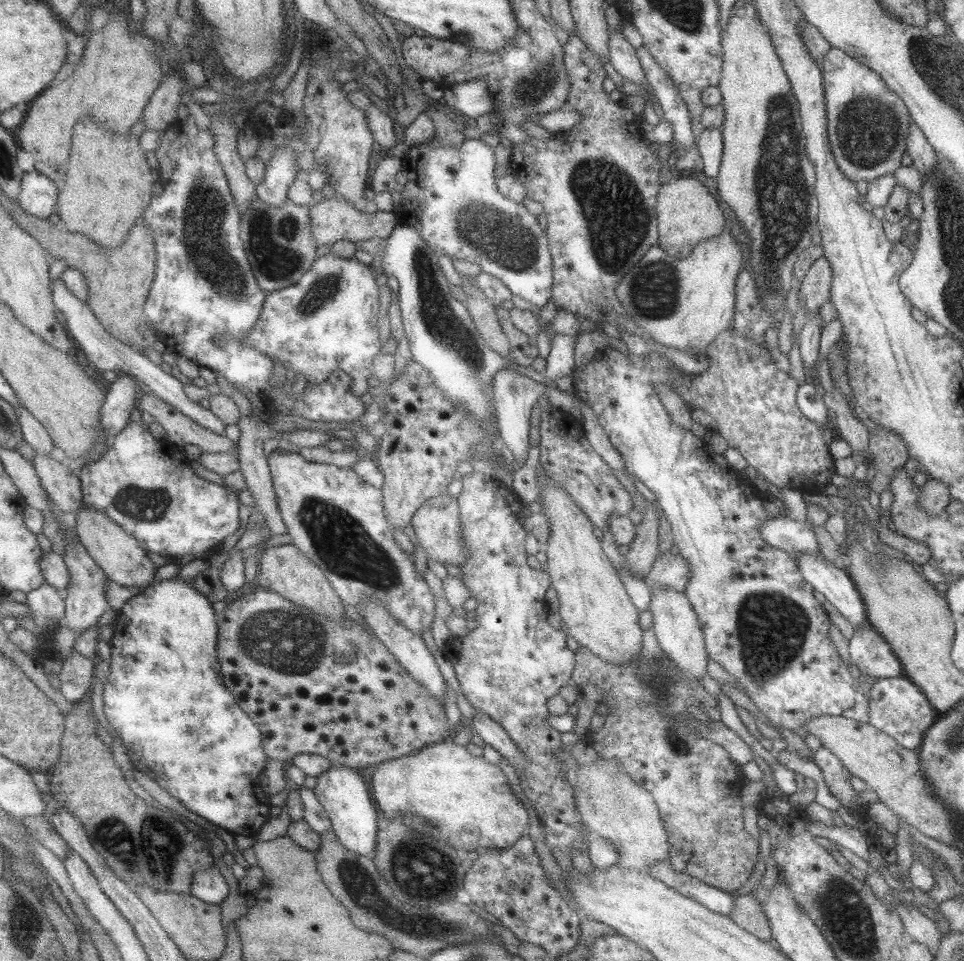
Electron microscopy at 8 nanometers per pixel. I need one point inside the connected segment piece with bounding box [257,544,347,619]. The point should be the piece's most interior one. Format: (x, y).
(283, 569)

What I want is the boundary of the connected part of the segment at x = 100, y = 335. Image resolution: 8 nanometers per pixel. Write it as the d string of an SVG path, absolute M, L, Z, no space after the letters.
M58 278L56 282L53 282L52 294L57 309L59 309L66 318L65 327L76 340L77 344L79 344L84 358L88 362L93 362L97 370L102 372L105 372L105 370L114 370L122 374L132 375L141 387L149 393L163 400L163 402L174 406L181 414L193 419L193 422L203 425L215 431L215 434L219 434L219 436L225 438L225 433L223 433L225 425L209 409L203 409L199 403L191 402L185 396L182 383L169 373L161 371L159 365L155 365L149 361L144 353L137 352L129 345L125 345L120 340L113 338L113 336L99 324L97 315L91 310L89 304L77 298L77 296L67 288L62 278Z

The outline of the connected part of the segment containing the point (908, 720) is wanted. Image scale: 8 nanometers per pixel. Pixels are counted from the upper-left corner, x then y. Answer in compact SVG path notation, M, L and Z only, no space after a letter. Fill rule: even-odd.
M904 676L881 678L870 687L866 721L897 741L903 748L917 750L927 730L939 713L929 705L925 695Z

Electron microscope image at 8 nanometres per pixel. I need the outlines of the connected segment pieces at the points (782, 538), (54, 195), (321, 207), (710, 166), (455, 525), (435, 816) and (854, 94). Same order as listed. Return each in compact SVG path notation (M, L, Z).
M807 504L807 522L797 522L787 515L779 515L761 522L758 531L761 540L791 556L803 553L820 555L812 528L821 528L827 517L827 512L821 507Z
M29 167L29 172L23 175L19 200L29 214L39 219L48 219L55 212L55 206L58 206L60 189L49 176L36 171L30 172Z
M338 197L328 200L323 199L319 203L311 203L308 206L308 215L309 231L311 231L311 237L317 245L332 245L337 240L349 240L349 242L359 244L370 238L383 239L385 242L387 237L391 235L395 224L397 224L397 219L392 212L375 211L373 215L366 214L363 213L363 210Z
M700 129L696 131L696 138L699 156L703 160L703 174L709 178L716 178L722 158L722 134L720 129Z
M443 494L427 499L411 517L410 524L418 540L418 546L433 560L443 564L458 564L464 559L462 540L460 540L459 509L456 497Z
M450 738L377 763L371 778L371 790L375 804L386 818L400 818L408 830L448 844L455 850L510 847L528 828L527 813L511 792L510 784L498 765L486 762L482 756L469 754L466 747L453 743Z
M830 47L820 69L826 133L839 171L853 183L865 180L867 184L883 174L895 173L906 150L908 120L911 119L904 102L886 87L876 72L838 48Z

